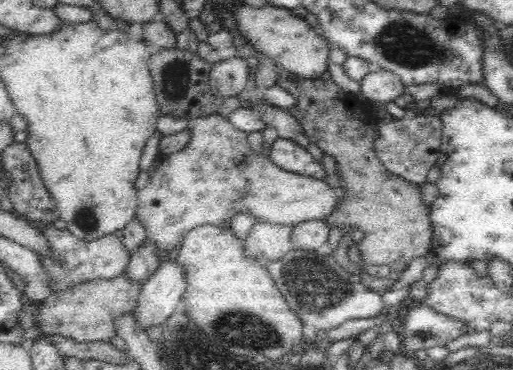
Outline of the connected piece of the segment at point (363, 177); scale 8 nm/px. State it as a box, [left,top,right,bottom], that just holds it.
[275,67,432,292]

